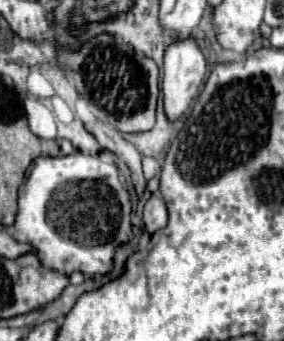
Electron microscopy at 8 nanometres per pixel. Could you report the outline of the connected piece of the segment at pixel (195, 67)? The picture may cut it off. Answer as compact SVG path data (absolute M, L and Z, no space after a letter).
M194 36L170 38L166 54L164 54L164 80L162 80L164 110L170 120L180 118L188 110L188 106L192 104L194 96L200 90L204 74L206 74L206 58L198 46L198 40Z

